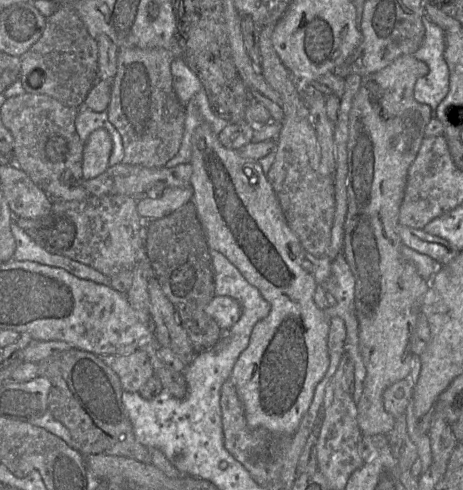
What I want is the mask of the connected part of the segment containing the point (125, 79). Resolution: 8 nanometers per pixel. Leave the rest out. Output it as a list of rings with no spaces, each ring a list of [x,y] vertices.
[[[119,47],[117,71],[111,83],[108,121],[122,138],[121,163],[144,167],[163,167],[178,152],[184,132],[185,111],[172,85],[171,50]]]

